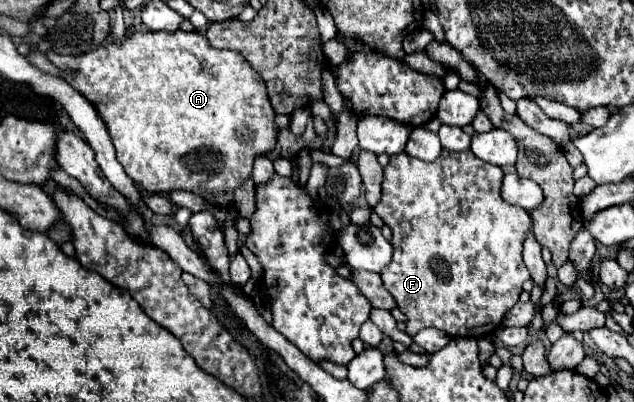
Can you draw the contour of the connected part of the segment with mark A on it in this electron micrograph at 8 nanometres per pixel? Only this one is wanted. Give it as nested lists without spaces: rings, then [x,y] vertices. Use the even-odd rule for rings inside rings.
[[[136,32],[128,38],[124,38],[122,42],[112,42],[108,46],[98,46],[96,50],[84,54],[84,56],[60,56],[54,52],[46,52],[48,60],[54,62],[60,70],[64,70],[64,80],[68,80],[68,84],[72,84],[78,92],[82,92],[98,110],[100,118],[104,120],[110,136],[112,136],[112,144],[116,148],[116,158],[118,162],[124,166],[126,174],[140,184],[144,190],[148,192],[156,192],[156,194],[166,194],[170,190],[188,190],[200,198],[204,198],[208,204],[214,204],[218,208],[230,208],[234,202],[234,190],[246,182],[252,176],[252,164],[258,156],[268,154],[274,150],[276,140],[278,140],[278,128],[276,128],[276,112],[270,106],[268,94],[266,94],[266,84],[262,80],[262,76],[250,66],[250,62],[236,50],[218,50],[212,48],[208,44],[208,40],[198,34],[198,32]]]

